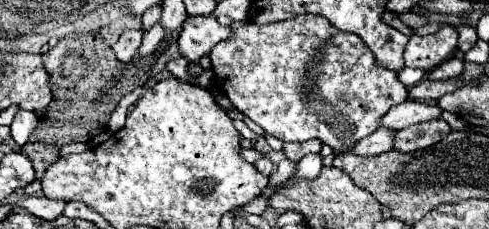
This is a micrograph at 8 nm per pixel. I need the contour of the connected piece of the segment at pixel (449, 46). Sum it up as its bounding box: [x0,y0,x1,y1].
[403,26,459,72]

